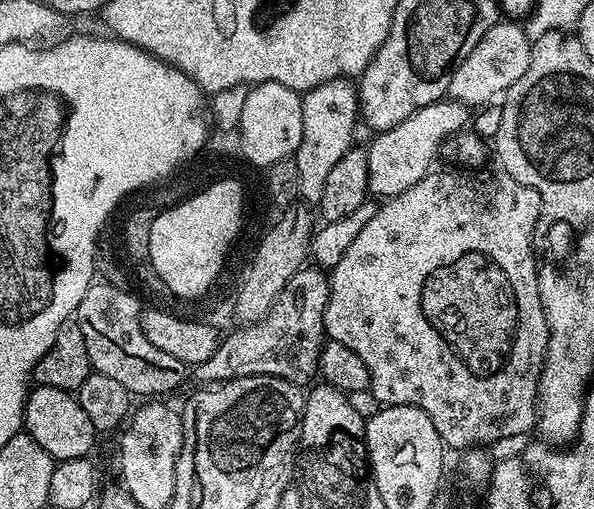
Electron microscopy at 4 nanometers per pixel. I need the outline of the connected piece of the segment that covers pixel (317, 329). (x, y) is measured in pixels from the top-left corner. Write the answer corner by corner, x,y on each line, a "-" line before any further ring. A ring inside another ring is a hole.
304,266
297,274
293,274
293,278
289,278
285,290
281,290
277,302
265,319
240,327
240,332
233,333
228,340
227,337
220,339
217,350
213,350
205,362
194,365
193,372
207,380
203,382
276,376
291,384
310,385
319,370
319,355
325,340
323,319
331,289
328,273
311,267

